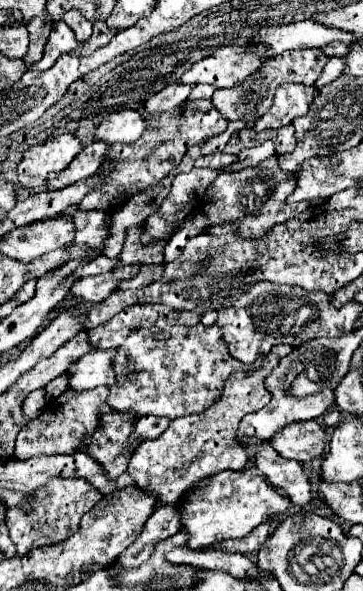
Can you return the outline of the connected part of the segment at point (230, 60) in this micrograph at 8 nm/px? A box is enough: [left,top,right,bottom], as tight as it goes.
[179,45,265,89]

